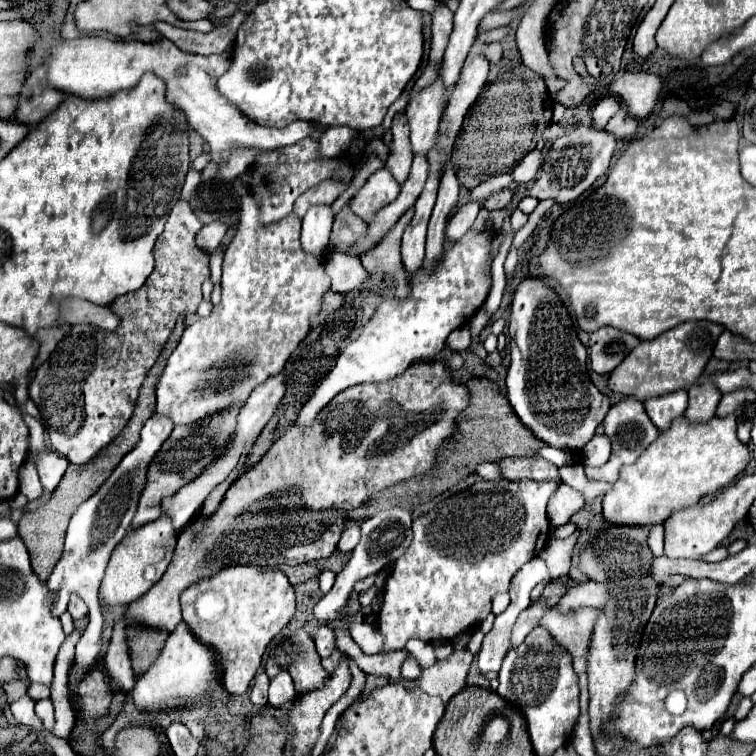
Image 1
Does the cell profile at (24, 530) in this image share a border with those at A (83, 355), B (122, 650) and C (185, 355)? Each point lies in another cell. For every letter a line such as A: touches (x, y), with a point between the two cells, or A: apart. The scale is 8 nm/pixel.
A: touches (136, 400)
B: apart
C: touches (164, 368)

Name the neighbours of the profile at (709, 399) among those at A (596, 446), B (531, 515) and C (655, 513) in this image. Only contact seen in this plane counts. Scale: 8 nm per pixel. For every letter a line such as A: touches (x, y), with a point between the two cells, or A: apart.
A: apart
B: apart
C: touches (697, 422)

